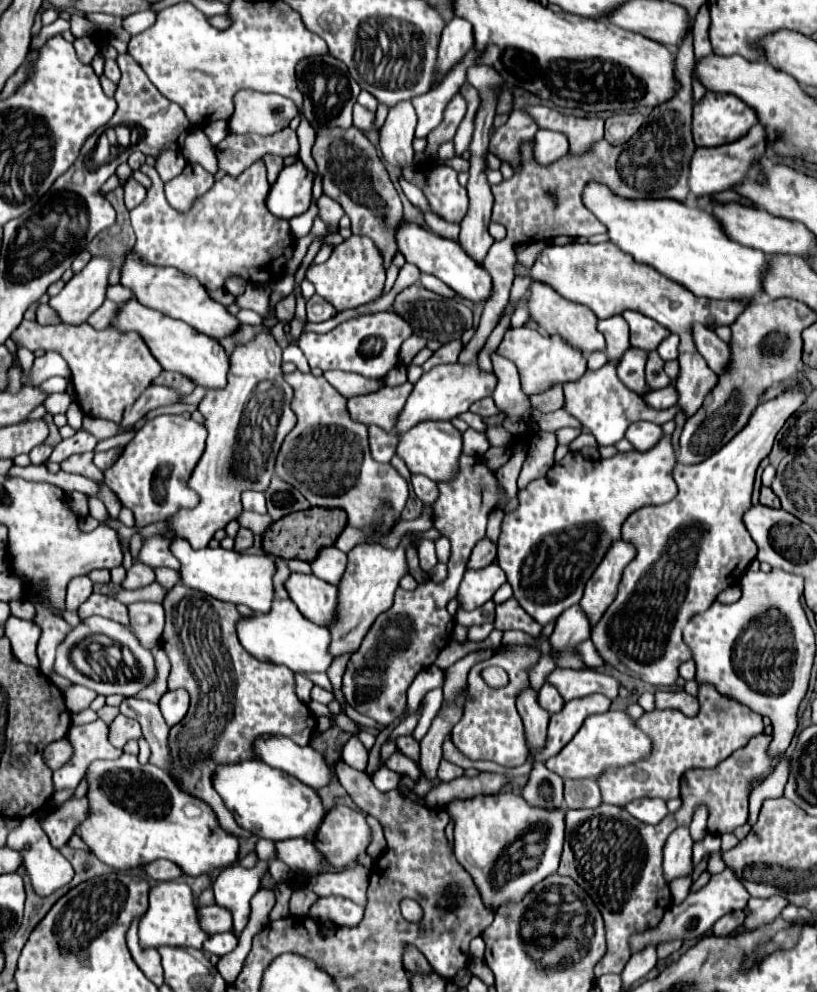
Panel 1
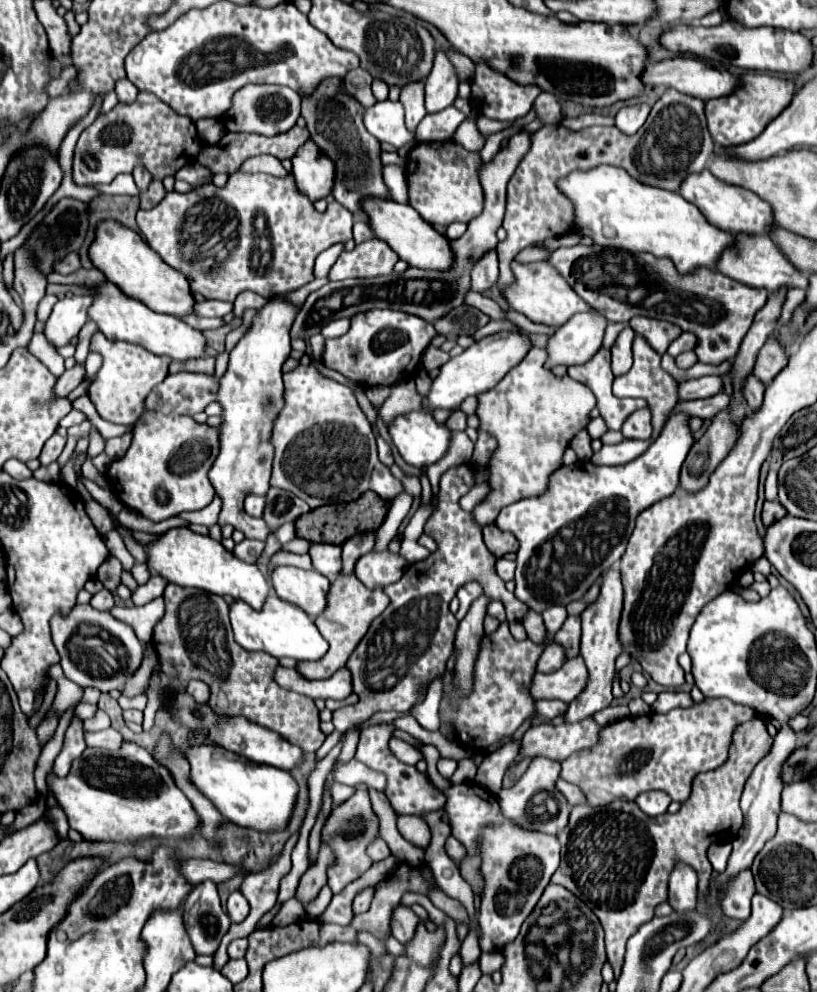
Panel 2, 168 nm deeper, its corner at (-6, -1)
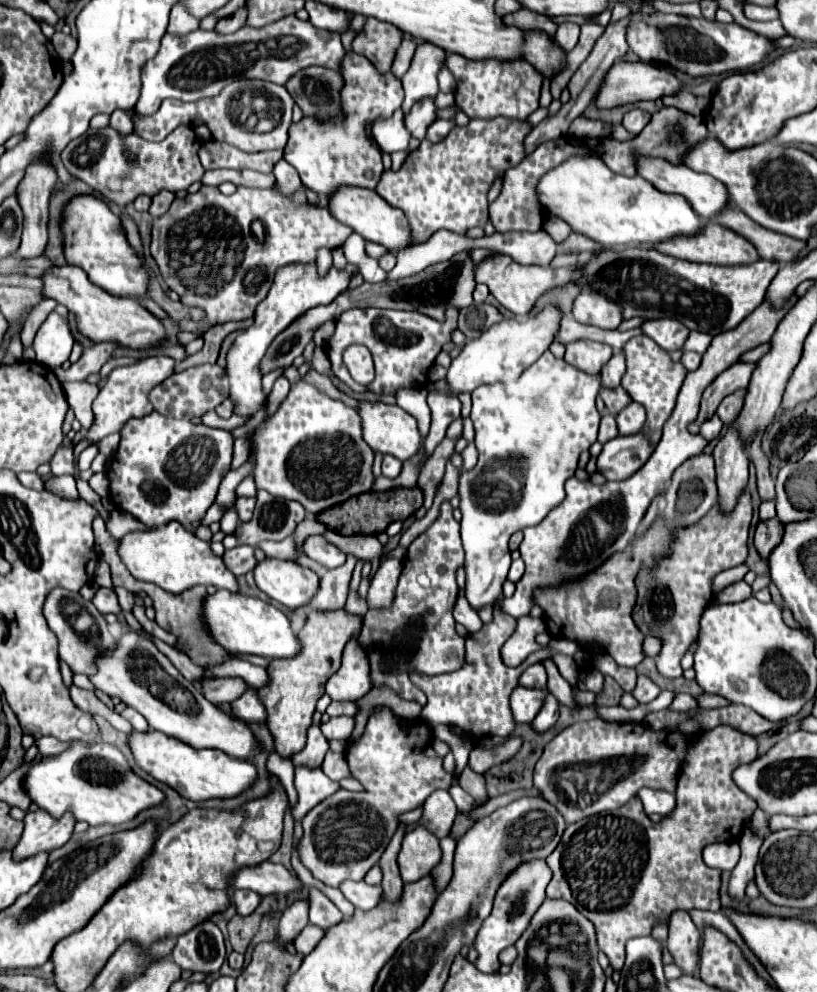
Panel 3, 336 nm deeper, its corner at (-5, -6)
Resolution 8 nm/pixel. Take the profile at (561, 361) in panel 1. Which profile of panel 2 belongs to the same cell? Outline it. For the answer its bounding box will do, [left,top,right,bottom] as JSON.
[547,309,607,369]

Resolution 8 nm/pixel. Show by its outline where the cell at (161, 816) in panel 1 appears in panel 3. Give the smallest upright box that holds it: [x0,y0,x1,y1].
[24,742,166,826]

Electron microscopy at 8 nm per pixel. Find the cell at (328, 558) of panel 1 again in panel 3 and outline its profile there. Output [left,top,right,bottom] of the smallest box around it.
[306,536,346,570]

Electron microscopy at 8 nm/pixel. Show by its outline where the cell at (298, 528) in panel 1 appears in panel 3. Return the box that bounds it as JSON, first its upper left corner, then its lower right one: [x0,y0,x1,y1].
[318,488,422,536]

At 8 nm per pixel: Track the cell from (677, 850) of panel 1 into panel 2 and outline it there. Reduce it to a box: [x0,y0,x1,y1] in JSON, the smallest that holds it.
[669,863,697,911]

